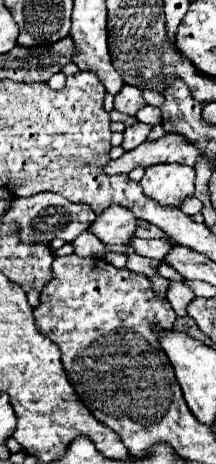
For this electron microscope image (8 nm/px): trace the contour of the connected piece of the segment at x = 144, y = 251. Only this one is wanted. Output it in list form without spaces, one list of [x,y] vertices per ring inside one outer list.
[[[134,237],[130,241],[130,245],[134,247],[134,251],[138,251],[138,255],[144,255],[144,257],[150,257],[150,259],[164,259],[166,251],[172,249],[170,243],[162,241],[162,239],[150,239],[150,241],[144,241],[144,239],[138,239]]]

